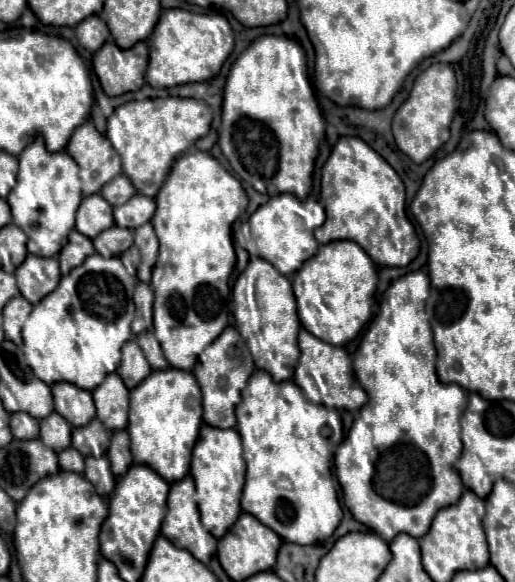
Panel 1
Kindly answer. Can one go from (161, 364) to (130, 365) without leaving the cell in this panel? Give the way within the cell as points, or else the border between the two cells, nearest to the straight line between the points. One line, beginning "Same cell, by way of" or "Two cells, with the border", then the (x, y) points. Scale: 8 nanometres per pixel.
Two cells, with the border (134, 339), (135, 342), (138, 342), (138, 345), (141, 347), (141, 350), (143, 351), (145, 358), (147, 358), (147, 360), (149, 361), (152, 370)

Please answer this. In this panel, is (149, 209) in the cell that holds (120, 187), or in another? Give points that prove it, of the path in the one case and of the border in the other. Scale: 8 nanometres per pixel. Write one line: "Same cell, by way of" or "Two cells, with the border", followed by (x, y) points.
Two cells, with the border (112, 207), (123, 205), (125, 202), (127, 202), (128, 199), (131, 199), (136, 193)

